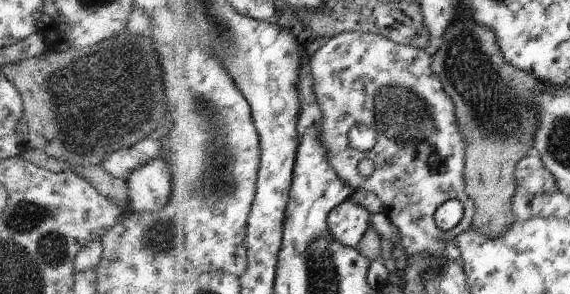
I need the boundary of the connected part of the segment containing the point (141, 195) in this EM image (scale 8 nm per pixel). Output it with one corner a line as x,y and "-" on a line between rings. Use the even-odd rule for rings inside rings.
164,155
132,171
126,179
129,208
140,214
160,211
170,198
172,175

